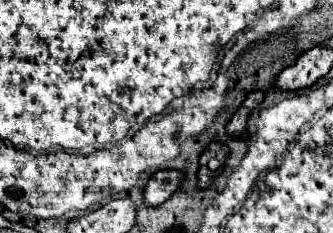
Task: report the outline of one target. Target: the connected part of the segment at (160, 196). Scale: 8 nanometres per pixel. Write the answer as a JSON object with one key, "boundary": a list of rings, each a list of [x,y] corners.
{"boundary":[[[156,171],[144,187],[144,203],[154,207],[164,203],[178,189],[180,177],[180,171]]]}

